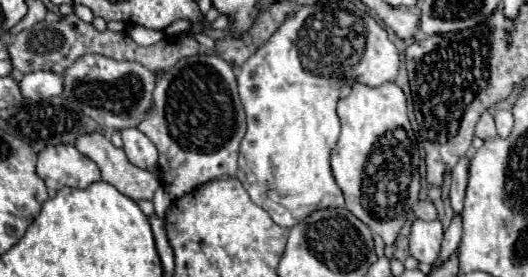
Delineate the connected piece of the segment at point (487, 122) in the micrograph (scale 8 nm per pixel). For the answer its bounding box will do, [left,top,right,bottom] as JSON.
[476,112,496,140]

